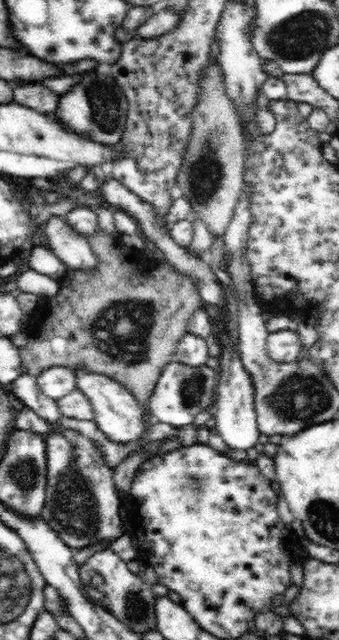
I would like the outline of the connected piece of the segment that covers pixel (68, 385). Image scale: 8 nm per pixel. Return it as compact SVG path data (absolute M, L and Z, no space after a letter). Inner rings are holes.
M51 366L36 377L38 389L56 401L76 389L75 371L65 366Z

